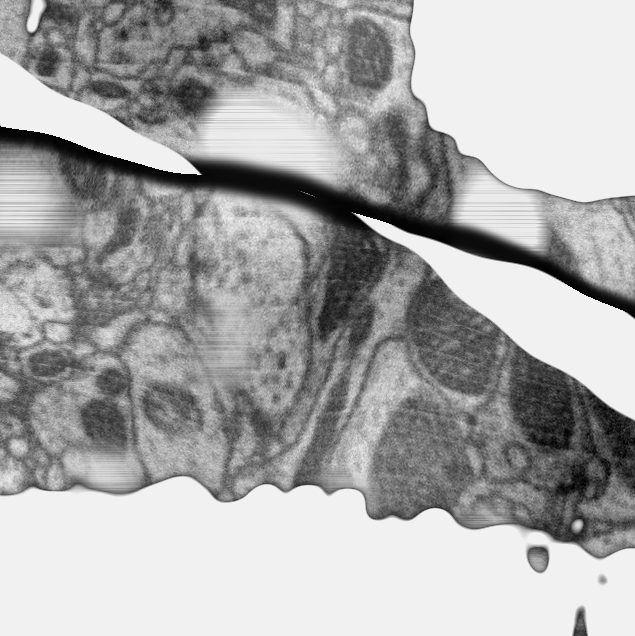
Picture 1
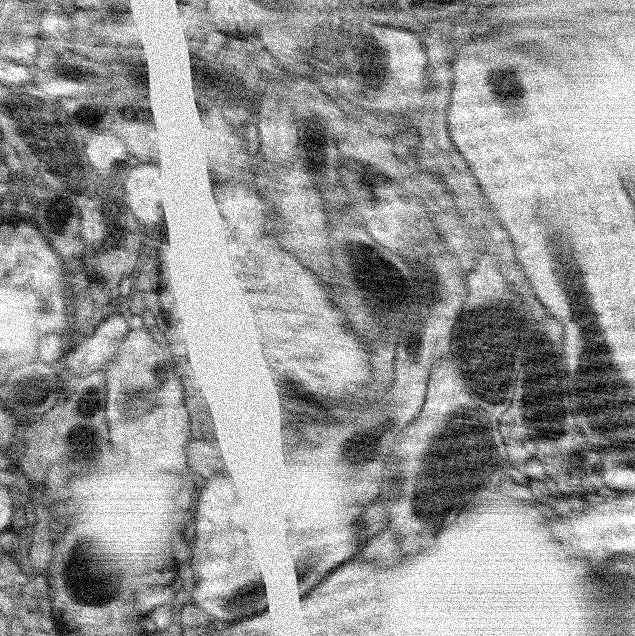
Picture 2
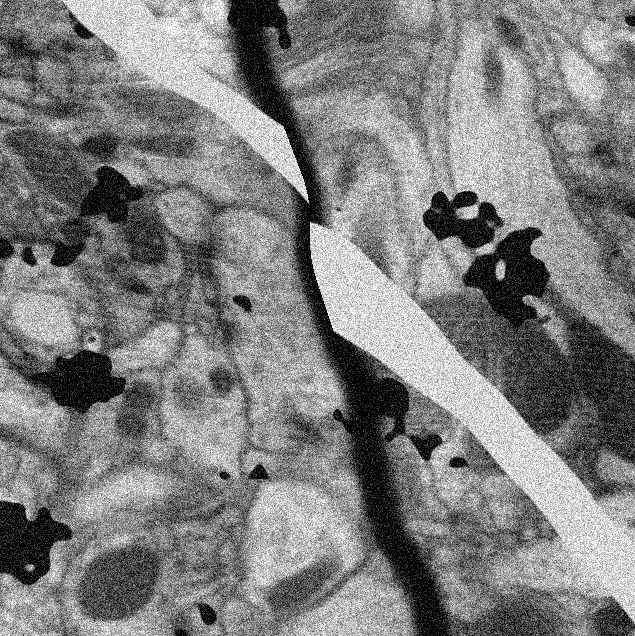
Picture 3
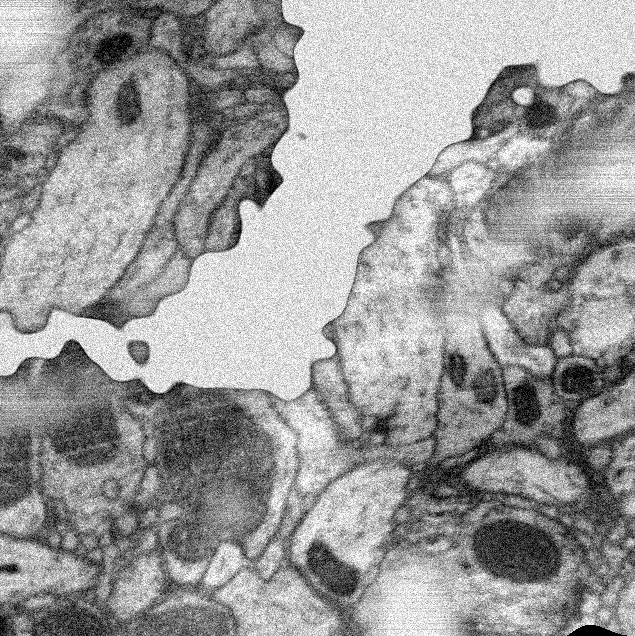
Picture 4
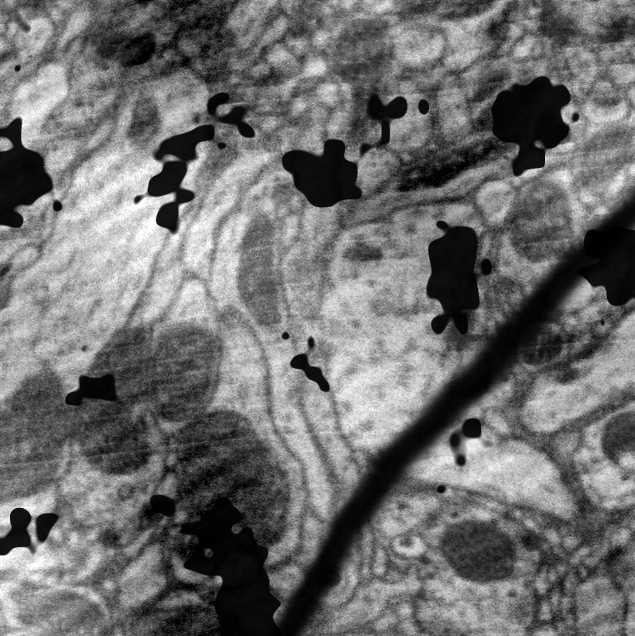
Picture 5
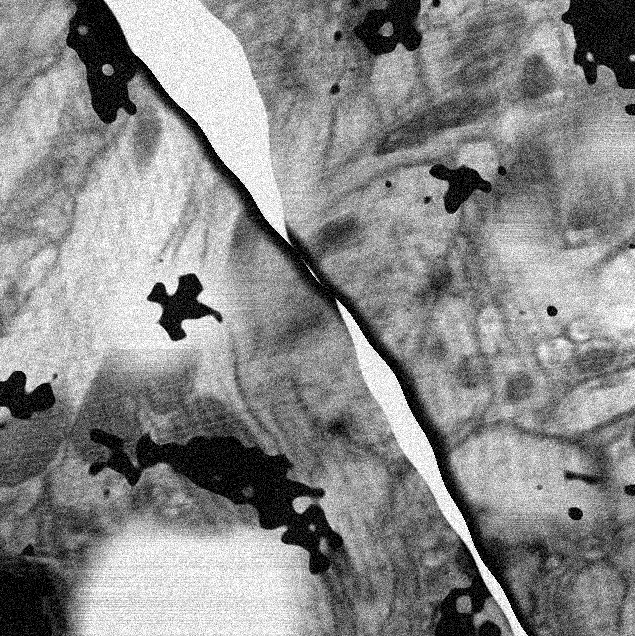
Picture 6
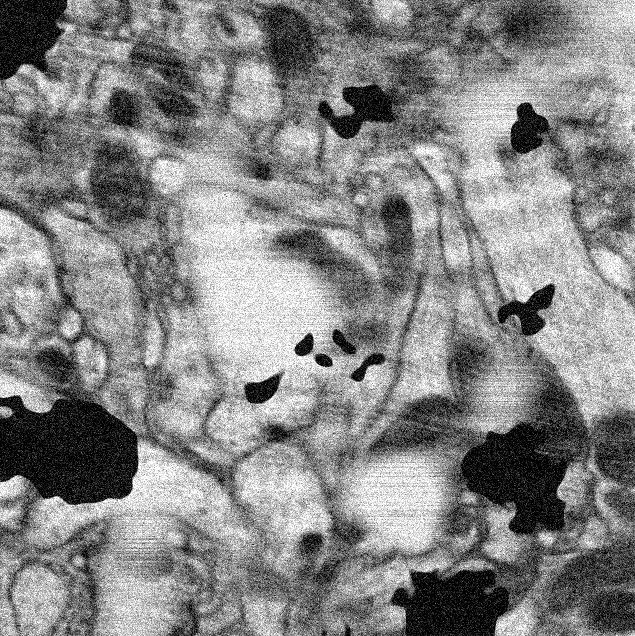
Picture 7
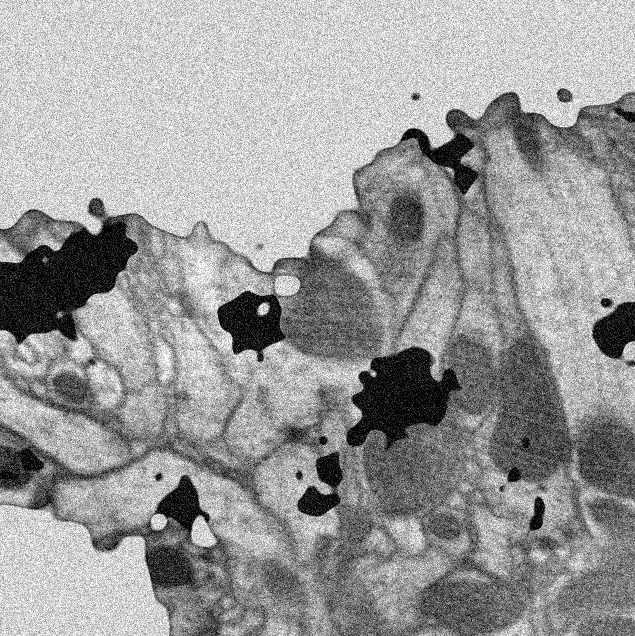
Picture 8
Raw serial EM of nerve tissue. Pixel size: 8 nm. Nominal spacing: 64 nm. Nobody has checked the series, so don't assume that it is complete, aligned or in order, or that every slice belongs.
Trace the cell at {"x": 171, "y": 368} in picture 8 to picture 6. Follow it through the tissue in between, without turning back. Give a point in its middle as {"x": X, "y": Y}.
{"x": 490, "y": 320}

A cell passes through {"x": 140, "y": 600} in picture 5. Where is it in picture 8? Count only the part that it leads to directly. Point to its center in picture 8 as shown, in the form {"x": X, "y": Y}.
{"x": 493, "y": 531}

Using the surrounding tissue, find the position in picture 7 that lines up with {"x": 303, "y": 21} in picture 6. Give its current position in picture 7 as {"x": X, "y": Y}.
{"x": 370, "y": 60}

